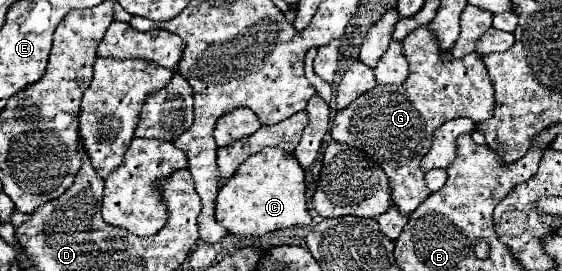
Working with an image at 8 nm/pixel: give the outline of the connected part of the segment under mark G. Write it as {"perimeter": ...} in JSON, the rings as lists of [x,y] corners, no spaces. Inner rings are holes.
{"perimeter":[[[417,27],[411,31],[411,35],[403,39],[403,47],[409,63],[407,79],[391,89],[363,93],[349,107],[339,109],[331,125],[331,137],[365,151],[377,161],[389,177],[393,203],[403,215],[409,215],[431,195],[419,161],[431,147],[433,131],[441,123],[457,117],[469,117],[475,123],[483,123],[491,119],[495,101],[493,85],[477,53],[455,59],[439,47],[439,41],[429,27]]]}

